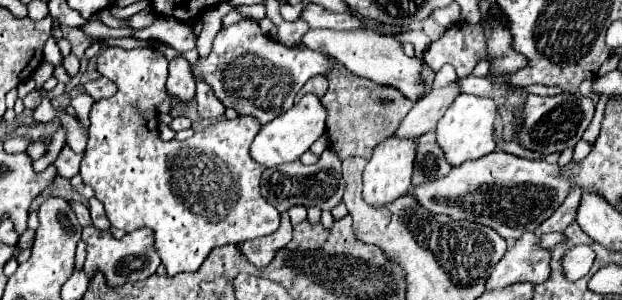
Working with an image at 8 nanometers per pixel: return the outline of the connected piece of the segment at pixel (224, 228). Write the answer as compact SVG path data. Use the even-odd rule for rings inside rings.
M108 47L104 49L97 57L97 71L101 76L104 76L110 81L116 83L118 87L118 93L110 99L102 99L102 101L96 101L94 107L90 111L90 127L88 130L89 137L87 146L85 149L85 156L80 164L79 174L86 185L92 187L95 192L95 197L106 207L106 215L112 223L112 227L118 227L118 229L124 229L126 233L138 229L138 227L150 227L154 231L154 237L156 237L156 249L158 249L158 255L168 271L168 277L174 277L178 273L194 273L200 269L200 265L204 263L204 259L210 255L210 251L214 247L222 247L222 245L238 245L242 241L248 241L248 239L256 239L256 237L264 237L264 235L272 235L278 227L280 227L280 213L260 195L260 175L264 171L262 165L256 165L256 161L252 161L252 157L248 155L248 149L250 149L250 143L252 139L256 137L256 133L260 131L260 123L254 119L254 117L238 117L234 121L218 121L210 127L206 127L202 133L196 133L194 137L178 143L178 141L162 141L160 135L158 135L158 119L156 119L156 105L162 103L162 101L172 101L172 97L168 97L166 93L166 67L168 67L168 61L166 57L156 51L156 49L150 49L150 47L142 47L142 49L132 49L132 51L126 51L126 49L120 49L120 47Z

